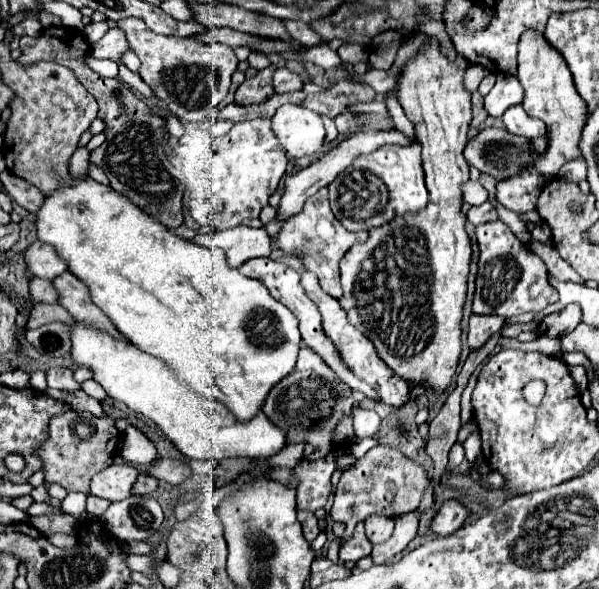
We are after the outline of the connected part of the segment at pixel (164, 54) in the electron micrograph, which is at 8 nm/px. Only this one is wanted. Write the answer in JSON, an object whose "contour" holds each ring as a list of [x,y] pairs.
{"contour":[[[123,19],[117,21],[129,39],[129,47],[141,61],[139,75],[153,89],[157,97],[161,97],[173,115],[181,121],[201,121],[209,115],[209,111],[225,99],[231,75],[237,69],[237,57],[231,47],[219,43],[201,43],[183,37],[165,37],[153,33],[141,19]]]}

